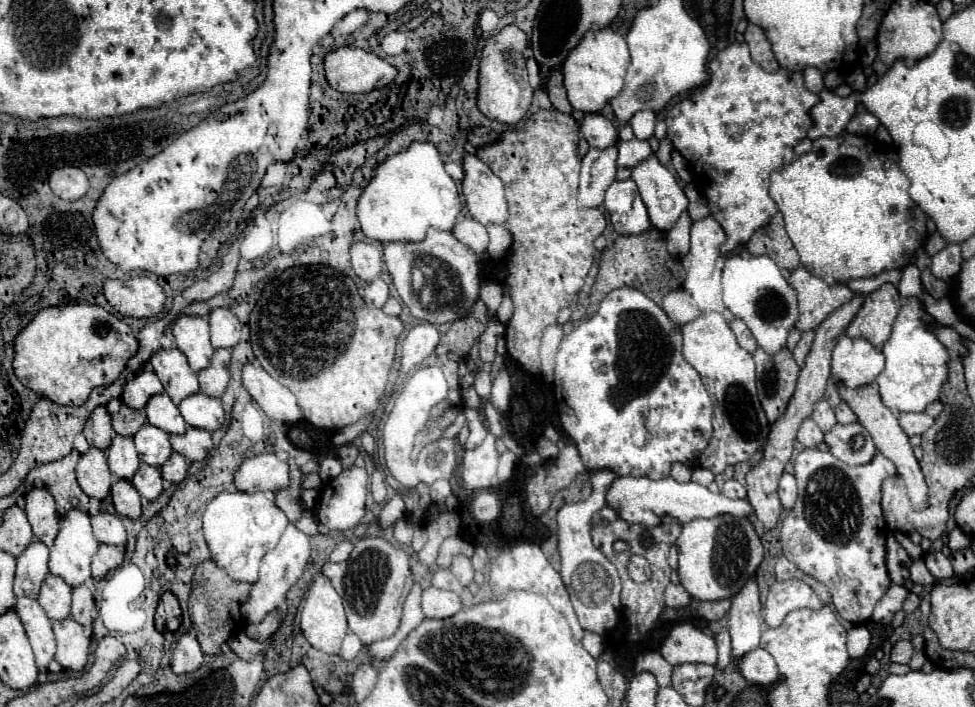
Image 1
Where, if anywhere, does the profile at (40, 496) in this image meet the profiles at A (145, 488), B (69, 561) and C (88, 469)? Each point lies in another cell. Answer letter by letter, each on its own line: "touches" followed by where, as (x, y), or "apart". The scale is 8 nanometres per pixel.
A: apart
B: touches (56, 533)
C: apart

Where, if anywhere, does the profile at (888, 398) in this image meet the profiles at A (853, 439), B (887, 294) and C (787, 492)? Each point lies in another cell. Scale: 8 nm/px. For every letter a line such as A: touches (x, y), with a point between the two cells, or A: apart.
A: apart
B: touches (892, 324)
C: apart

